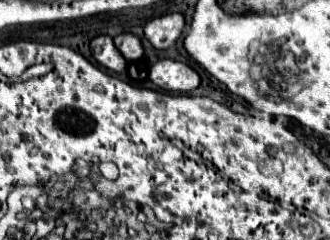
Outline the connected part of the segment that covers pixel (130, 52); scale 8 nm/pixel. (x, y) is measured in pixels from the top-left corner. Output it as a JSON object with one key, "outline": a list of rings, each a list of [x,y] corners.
{"outline":[[[120,33],[114,37],[114,45],[120,49],[120,53],[128,59],[128,61],[136,61],[144,55],[144,47],[138,35],[132,33]]]}

